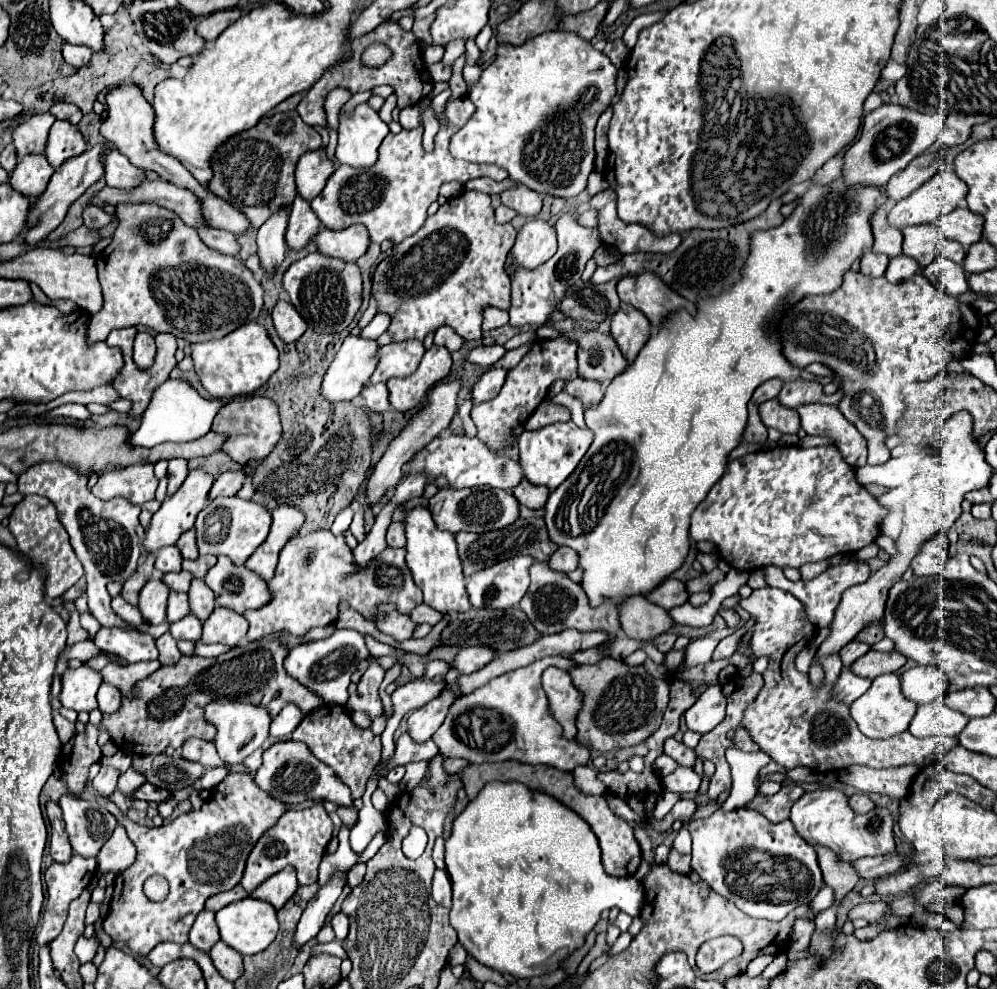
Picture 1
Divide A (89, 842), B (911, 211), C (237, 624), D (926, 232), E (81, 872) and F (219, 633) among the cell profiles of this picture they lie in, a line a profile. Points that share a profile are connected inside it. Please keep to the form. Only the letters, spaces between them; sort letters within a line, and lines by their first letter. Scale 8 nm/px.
A
B
C F
D
E

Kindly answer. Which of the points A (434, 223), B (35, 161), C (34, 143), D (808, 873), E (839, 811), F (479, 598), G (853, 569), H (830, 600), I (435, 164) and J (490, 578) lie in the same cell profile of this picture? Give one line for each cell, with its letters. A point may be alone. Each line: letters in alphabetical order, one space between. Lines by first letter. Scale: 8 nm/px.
A
B
C
D
E
F J
G H
I

